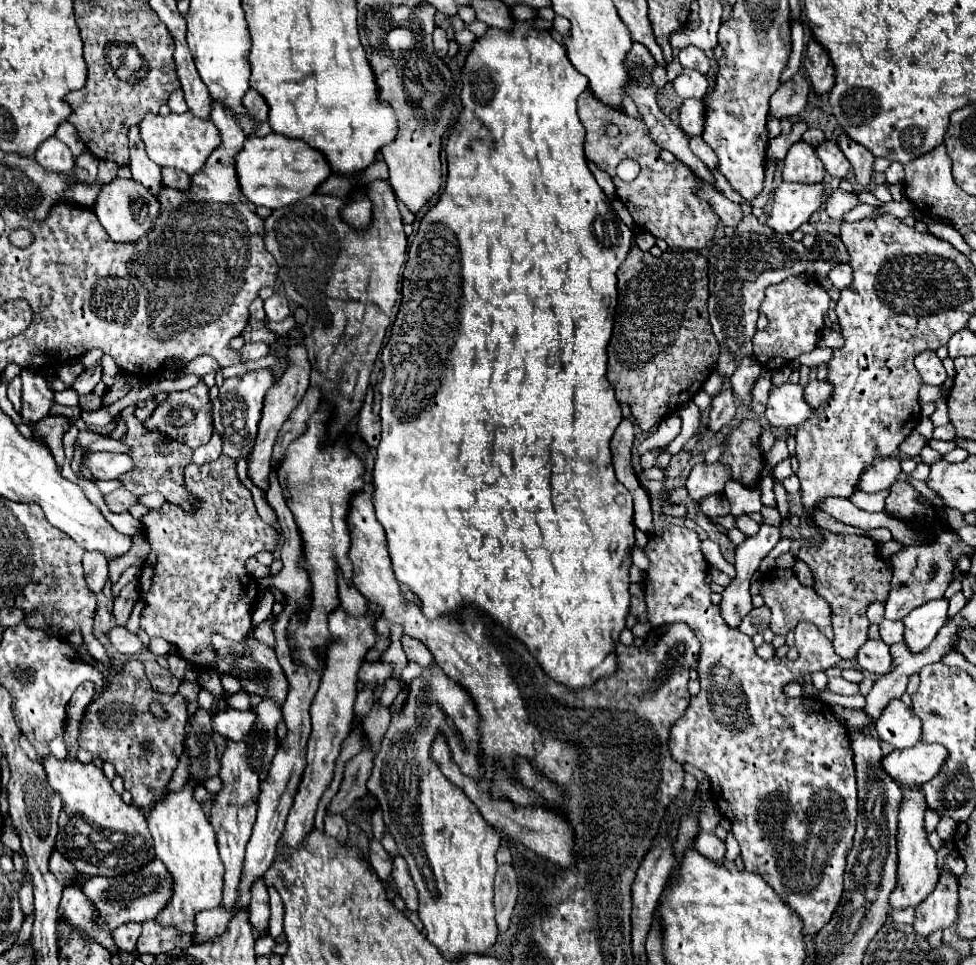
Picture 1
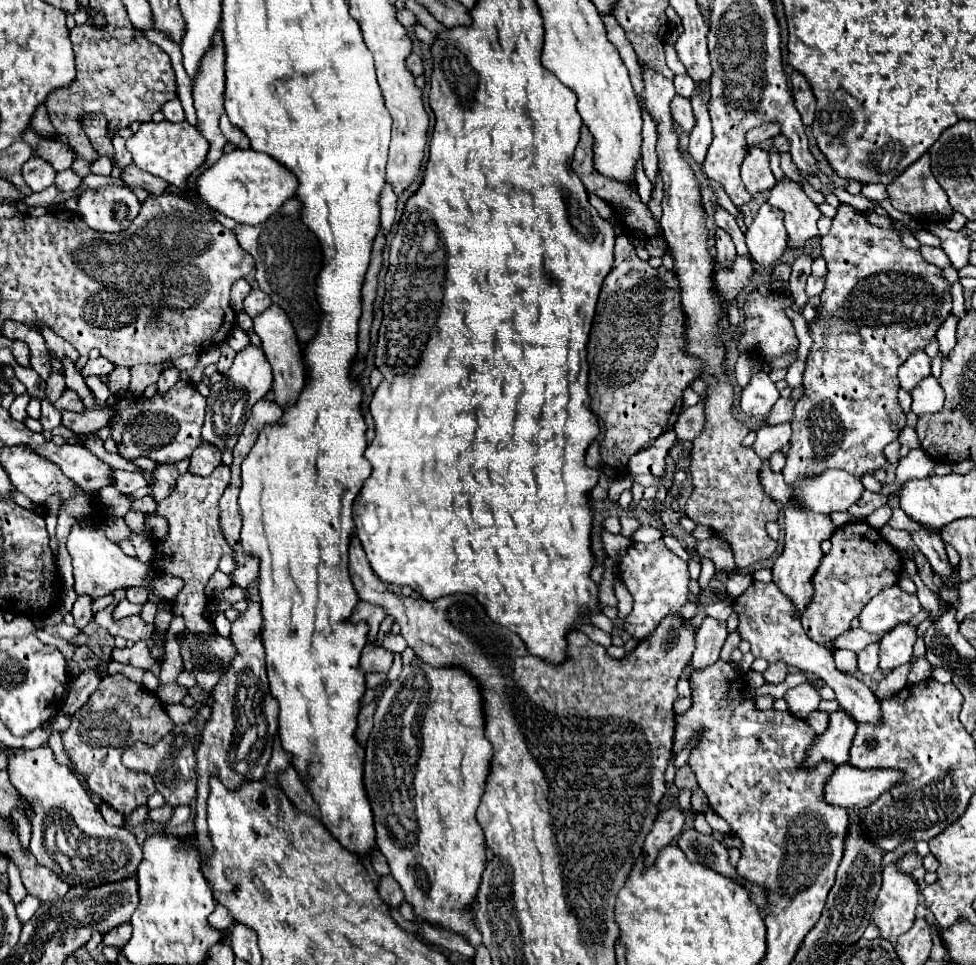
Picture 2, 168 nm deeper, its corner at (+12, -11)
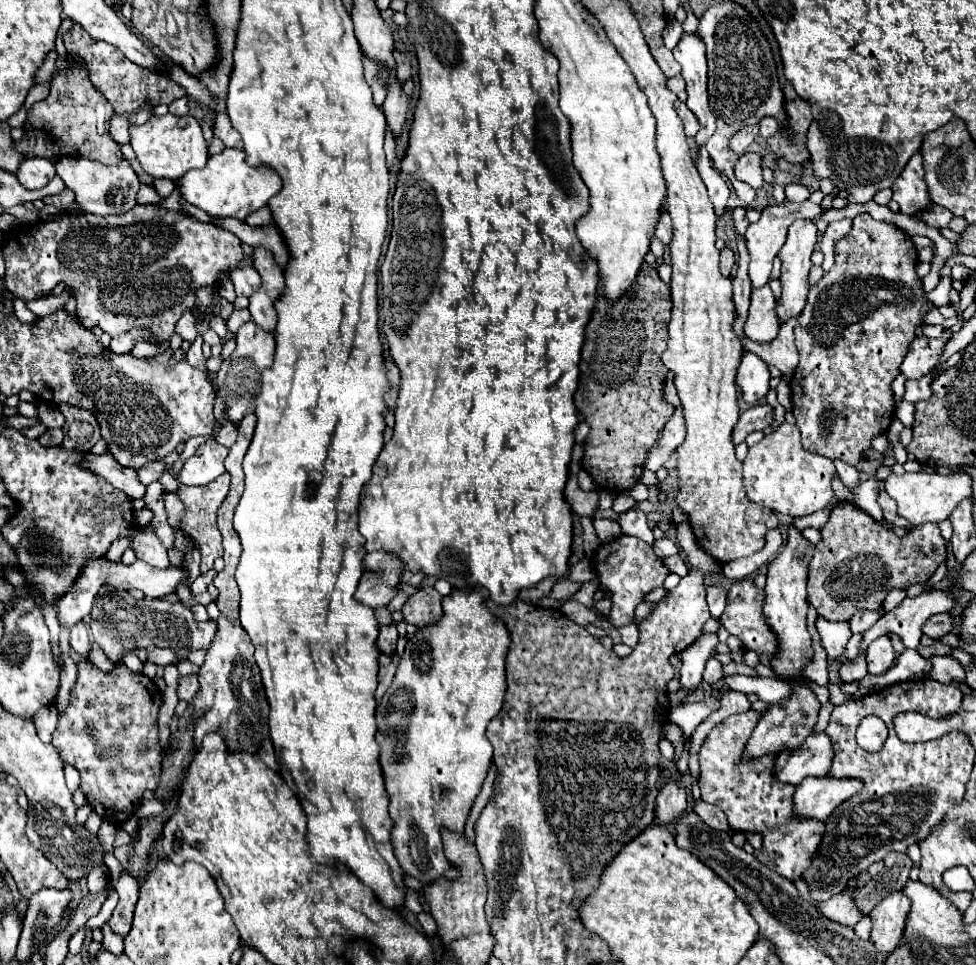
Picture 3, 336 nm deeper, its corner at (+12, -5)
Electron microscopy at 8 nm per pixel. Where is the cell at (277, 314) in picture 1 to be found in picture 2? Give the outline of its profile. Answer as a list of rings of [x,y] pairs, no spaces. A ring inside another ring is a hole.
[[[254,288],[254,290],[250,290],[250,294],[244,298],[244,312],[254,318],[254,316],[258,316],[258,312],[264,312],[270,304],[272,304],[272,302],[270,302],[270,296],[266,296],[262,290]]]

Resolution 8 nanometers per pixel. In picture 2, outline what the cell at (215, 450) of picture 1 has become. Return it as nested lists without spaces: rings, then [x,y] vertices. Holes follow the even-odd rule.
[[[202,442],[194,450],[194,454],[190,456],[190,468],[188,468],[188,472],[194,474],[194,476],[208,476],[220,464],[222,464],[220,450],[214,444],[210,444],[210,442]]]

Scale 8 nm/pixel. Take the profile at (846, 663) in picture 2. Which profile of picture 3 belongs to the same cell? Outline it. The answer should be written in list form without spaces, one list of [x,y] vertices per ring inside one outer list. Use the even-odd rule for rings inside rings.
[[[822,618],[816,620],[816,628],[822,638],[822,646],[830,660],[840,660],[844,656],[846,644],[850,642],[850,624],[848,622],[826,622]]]

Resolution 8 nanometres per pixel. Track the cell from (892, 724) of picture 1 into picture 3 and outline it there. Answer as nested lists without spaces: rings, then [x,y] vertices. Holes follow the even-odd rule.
[[[752,576],[742,578],[742,580],[734,582],[732,588],[728,590],[728,604],[722,614],[722,626],[732,636],[740,638],[748,650],[754,650],[756,654],[774,656],[778,652],[778,636],[774,634],[774,630],[770,630],[770,624],[766,622],[766,618],[762,614],[762,606],[764,606],[764,590],[754,584]]]

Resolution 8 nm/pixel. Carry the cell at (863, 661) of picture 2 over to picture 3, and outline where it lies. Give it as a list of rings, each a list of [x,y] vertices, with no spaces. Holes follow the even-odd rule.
[[[860,654],[860,656],[854,658],[854,660],[844,662],[842,668],[840,668],[840,678],[842,678],[844,682],[860,680],[860,678],[864,678],[866,674],[868,674],[868,670],[866,670],[866,656],[864,656],[864,654]]]

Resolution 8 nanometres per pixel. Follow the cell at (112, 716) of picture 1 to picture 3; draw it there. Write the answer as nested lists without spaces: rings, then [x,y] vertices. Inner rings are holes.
[[[78,662],[78,680],[70,694],[70,704],[58,718],[52,746],[58,748],[64,762],[72,764],[80,772],[80,788],[88,798],[88,804],[106,822],[120,824],[128,820],[140,804],[144,790],[156,790],[160,778],[160,738],[158,738],[158,712],[162,706],[162,692],[144,674],[130,672],[124,664],[118,664],[112,672],[98,670],[92,662]]]

